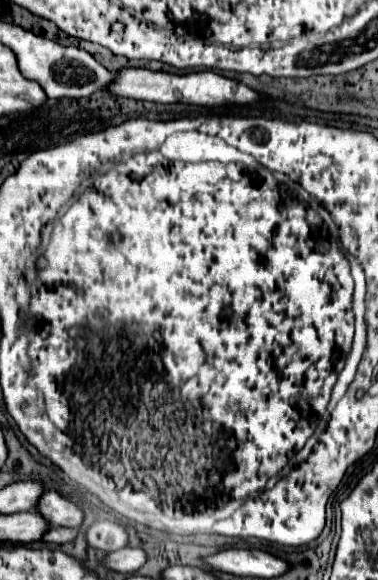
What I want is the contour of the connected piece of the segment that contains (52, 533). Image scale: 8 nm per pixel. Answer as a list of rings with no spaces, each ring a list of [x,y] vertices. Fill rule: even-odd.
[[[52,527],[50,531],[46,531],[46,533],[44,533],[42,541],[62,545],[62,543],[72,541],[74,537],[76,537],[76,529],[68,529],[68,527]]]

